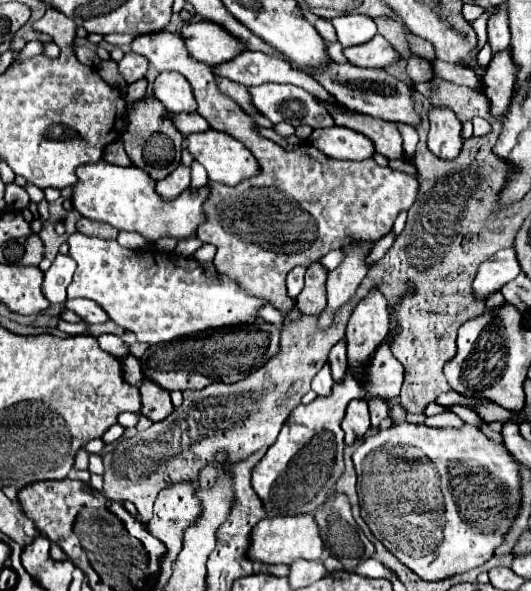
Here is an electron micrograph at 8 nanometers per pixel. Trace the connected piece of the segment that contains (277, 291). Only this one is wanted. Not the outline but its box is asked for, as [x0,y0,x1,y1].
[131,31,419,327]

